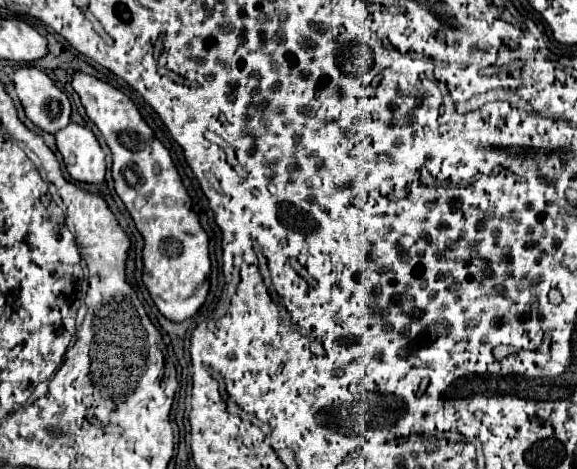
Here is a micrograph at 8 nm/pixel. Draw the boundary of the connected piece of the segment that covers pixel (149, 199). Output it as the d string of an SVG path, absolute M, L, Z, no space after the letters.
M76 74L72 86L112 150L114 188L144 236L144 284L158 310L168 320L182 322L194 316L208 296L210 256L208 234L192 210L192 198L182 184L170 150L154 138L136 104L118 88L88 74Z

